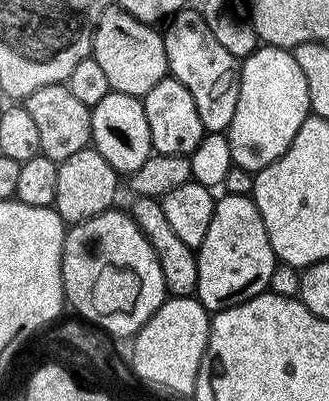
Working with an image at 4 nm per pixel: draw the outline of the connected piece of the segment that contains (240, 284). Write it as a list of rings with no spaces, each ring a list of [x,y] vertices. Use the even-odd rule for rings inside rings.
[[[227,194],[221,195],[214,201],[211,225],[204,236],[203,244],[196,251],[197,267],[199,268],[196,297],[205,310],[211,314],[229,307],[245,303],[259,294],[266,293],[269,288],[271,275],[277,265],[274,249],[267,237],[266,225],[259,215],[258,206],[250,195]]]

